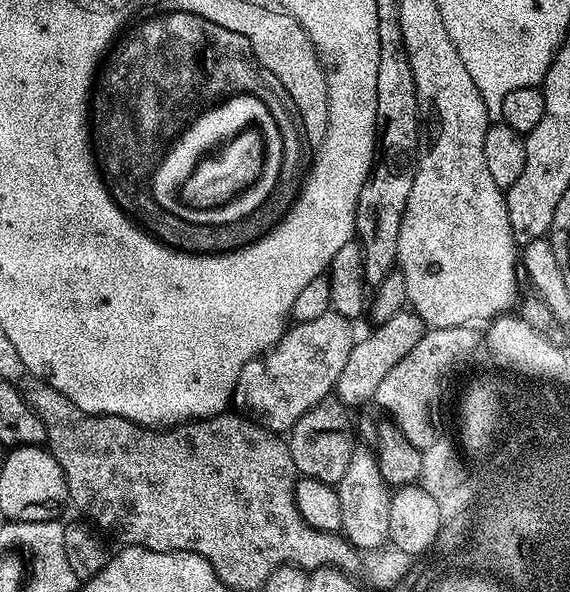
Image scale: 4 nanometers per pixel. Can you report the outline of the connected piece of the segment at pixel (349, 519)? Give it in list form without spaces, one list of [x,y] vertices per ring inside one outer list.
[[[358,448],[353,451],[346,474],[336,485],[336,489],[342,509],[341,531],[345,539],[362,552],[385,547],[391,539],[389,530],[392,492],[380,474],[376,455],[371,449]]]

